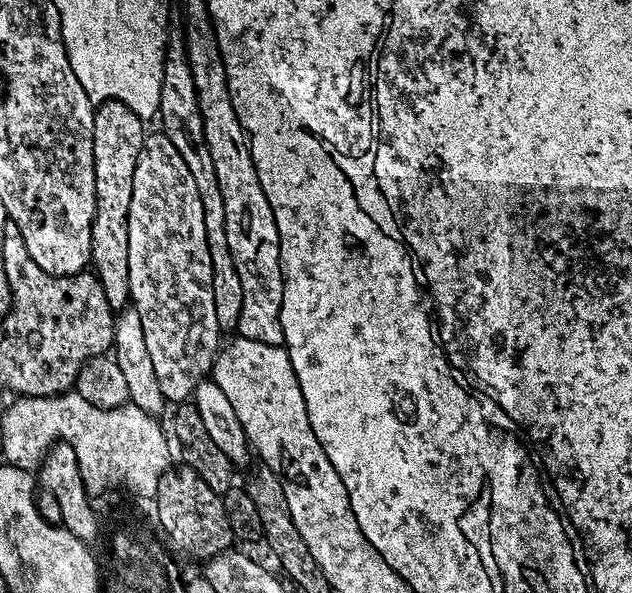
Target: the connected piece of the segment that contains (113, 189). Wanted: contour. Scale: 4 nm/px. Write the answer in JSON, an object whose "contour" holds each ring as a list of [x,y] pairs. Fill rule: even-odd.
{"contour":[[[108,100],[95,106],[93,120],[93,168],[95,169],[95,215],[91,229],[91,260],[93,273],[99,279],[105,292],[105,300],[109,300],[109,308],[118,312],[128,305],[129,292],[129,200],[133,200],[133,172],[137,168],[137,156],[143,147],[145,137],[144,119],[139,118],[125,104]]]}

